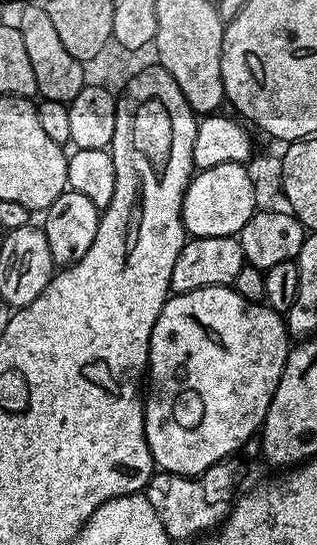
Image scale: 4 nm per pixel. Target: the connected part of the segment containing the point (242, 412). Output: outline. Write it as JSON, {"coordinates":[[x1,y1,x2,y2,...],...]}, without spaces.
{"coordinates":[[232,286,198,288,194,292,182,292,169,296,154,324,154,332,150,336,150,348,148,349,147,373,150,375,150,382,152,378,152,387,149,390,147,387,146,390,144,431,152,453,153,463,166,473,204,476,212,465,218,465,224,458,229,458,240,452,246,444,246,440,256,436,264,425,264,417,270,408,270,400,278,388,278,380,282,376,282,368,288,359,289,349,290,335,285,319,264,302,251,302,246,300,246,296,238,296,238,292]]}

